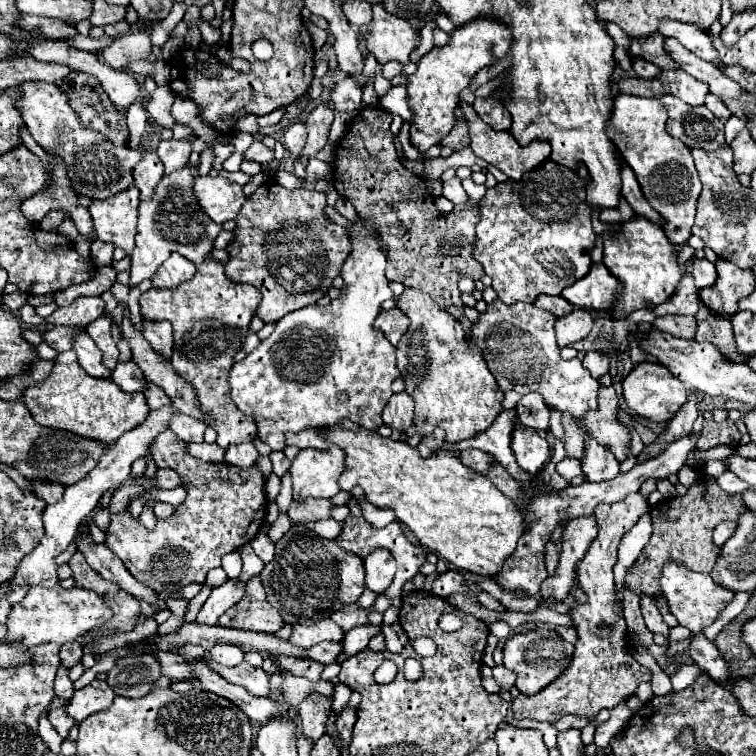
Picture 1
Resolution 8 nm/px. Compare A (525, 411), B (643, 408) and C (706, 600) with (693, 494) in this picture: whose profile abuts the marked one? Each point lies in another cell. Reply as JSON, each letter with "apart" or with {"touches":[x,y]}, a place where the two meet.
{"A":"apart","B":"apart","C":{"touches":[683,565]}}

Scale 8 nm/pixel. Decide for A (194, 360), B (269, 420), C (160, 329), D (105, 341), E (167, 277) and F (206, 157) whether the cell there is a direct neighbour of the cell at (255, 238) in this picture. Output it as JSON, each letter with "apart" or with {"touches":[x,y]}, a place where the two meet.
{"A":{"touches":[244,283]},"B":{"touches":[349,252]},"C":"apart","D":"apart","E":"apart","F":"apart"}

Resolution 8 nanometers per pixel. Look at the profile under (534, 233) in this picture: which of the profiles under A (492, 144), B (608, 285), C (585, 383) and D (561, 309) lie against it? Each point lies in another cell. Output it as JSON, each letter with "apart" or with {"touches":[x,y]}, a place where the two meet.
{"A":{"touches":[528,171]},"B":{"touches":[577,280]},"C":{"touches":[514,303]},"D":{"touches":[546,294]}}

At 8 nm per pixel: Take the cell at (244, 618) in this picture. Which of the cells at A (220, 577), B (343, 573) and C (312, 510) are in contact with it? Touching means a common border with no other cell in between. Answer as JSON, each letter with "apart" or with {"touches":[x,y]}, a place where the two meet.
{"A":"apart","B":{"touches":[268,601]},"C":"apart"}

